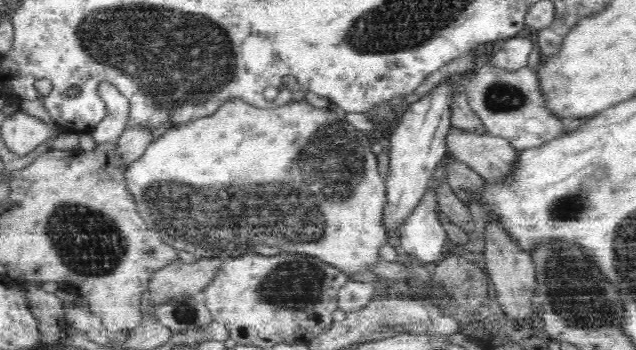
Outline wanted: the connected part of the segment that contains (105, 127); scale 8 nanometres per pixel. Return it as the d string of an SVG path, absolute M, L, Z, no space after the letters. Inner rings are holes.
M103 82L99 88L99 95L106 104L106 115L91 132L96 144L115 141L126 129L130 111L129 99L117 87Z

